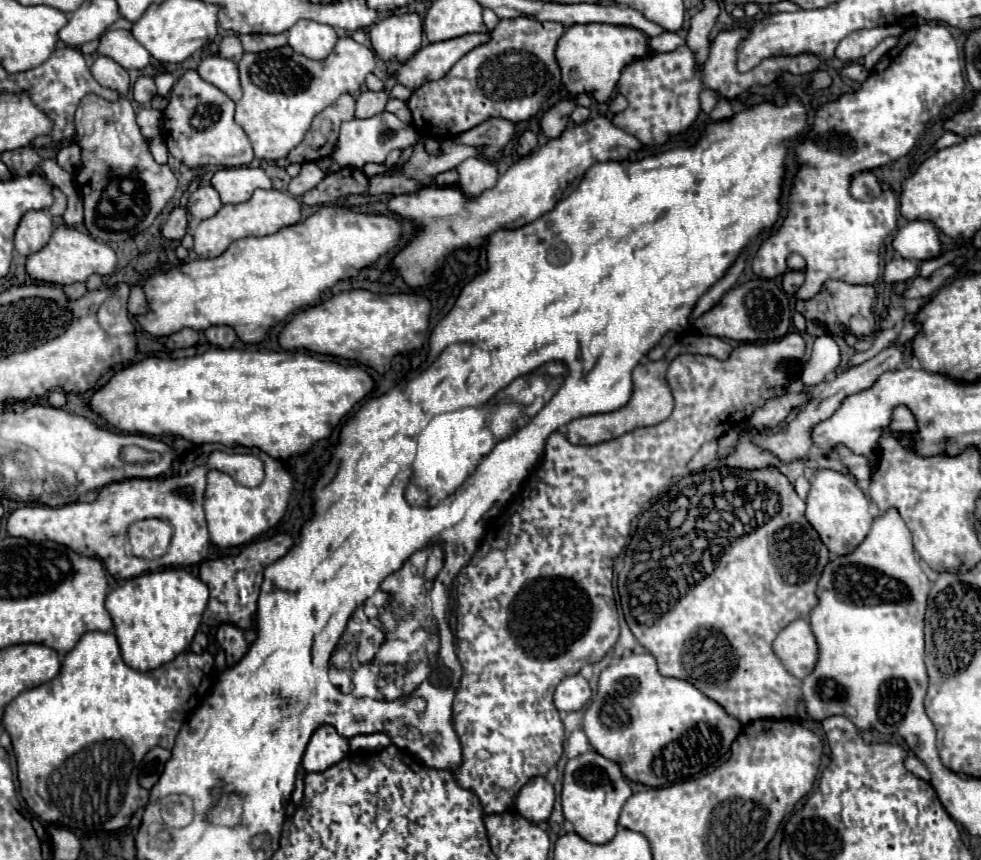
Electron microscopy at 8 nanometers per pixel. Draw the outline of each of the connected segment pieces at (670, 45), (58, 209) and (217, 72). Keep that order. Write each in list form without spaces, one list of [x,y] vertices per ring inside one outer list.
[[[664,31],[662,35],[650,39],[650,47],[652,47],[654,51],[658,51],[658,53],[662,53],[662,51],[674,51],[674,49],[680,47],[680,45],[686,45],[682,33],[670,33],[670,31]]]
[[[54,189],[54,197],[56,197],[56,201],[54,201],[54,205],[48,209],[52,215],[62,215],[64,213],[64,209],[66,209],[66,203],[68,203],[68,199],[64,197],[64,193],[60,191],[60,189]]]
[[[208,55],[198,65],[198,75],[204,81],[216,85],[232,101],[240,101],[242,89],[240,89],[240,79],[238,79],[238,67],[234,61],[228,61],[220,55]]]

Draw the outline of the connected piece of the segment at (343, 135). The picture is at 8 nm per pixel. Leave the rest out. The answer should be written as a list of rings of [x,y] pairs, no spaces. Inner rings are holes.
[[[380,113],[374,115],[370,119],[352,119],[346,121],[340,127],[340,137],[338,137],[338,145],[332,153],[334,161],[340,167],[356,167],[362,169],[364,163],[374,161],[374,163],[384,163],[386,155],[394,149],[404,149],[404,147],[412,147],[416,143],[416,131],[412,127],[408,127],[406,123],[402,123],[394,113]]]

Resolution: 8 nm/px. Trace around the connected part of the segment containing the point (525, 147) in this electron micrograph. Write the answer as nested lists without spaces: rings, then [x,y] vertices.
[[[524,131],[524,133],[520,135],[520,139],[518,139],[518,153],[520,153],[520,157],[528,155],[536,145],[538,145],[536,133],[534,133],[534,131]]]

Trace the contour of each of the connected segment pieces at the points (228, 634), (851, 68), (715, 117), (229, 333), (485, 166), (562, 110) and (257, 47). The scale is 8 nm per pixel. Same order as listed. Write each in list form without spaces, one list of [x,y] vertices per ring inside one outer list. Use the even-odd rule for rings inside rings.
[[[220,625],[216,631],[216,641],[220,643],[220,647],[226,651],[226,661],[228,667],[234,667],[248,651],[248,641],[244,639],[242,631],[234,625]]]
[[[850,63],[842,69],[842,75],[850,77],[853,81],[865,81],[869,75],[869,72],[863,65],[856,65],[856,63]]]
[[[720,99],[720,101],[716,103],[716,107],[712,109],[710,117],[712,117],[712,121],[720,121],[720,119],[726,119],[726,117],[730,117],[732,113],[734,113],[734,111],[732,111],[730,103],[728,103],[726,99]]]
[[[214,325],[214,327],[208,327],[204,331],[206,339],[210,345],[214,347],[220,347],[220,349],[230,349],[236,341],[236,333],[232,327],[222,327],[222,325]]]
[[[470,157],[458,165],[460,191],[474,199],[480,193],[484,193],[488,187],[494,187],[494,181],[498,181],[498,169],[494,163],[482,161],[478,157]]]
[[[560,101],[558,105],[554,105],[552,109],[548,109],[542,115],[540,127],[542,127],[542,133],[546,135],[546,139],[560,137],[560,133],[564,133],[566,125],[570,121],[570,113],[574,111],[574,107],[576,107],[574,101]]]
[[[240,35],[240,41],[244,45],[244,51],[260,53],[268,49],[278,49],[286,45],[286,35]]]

